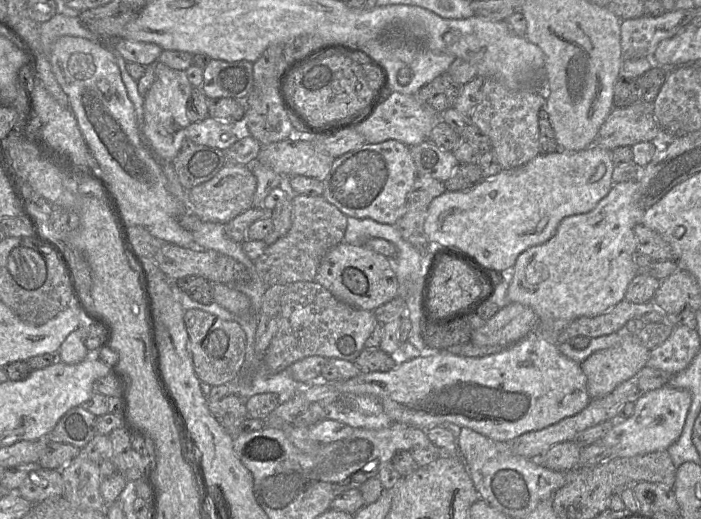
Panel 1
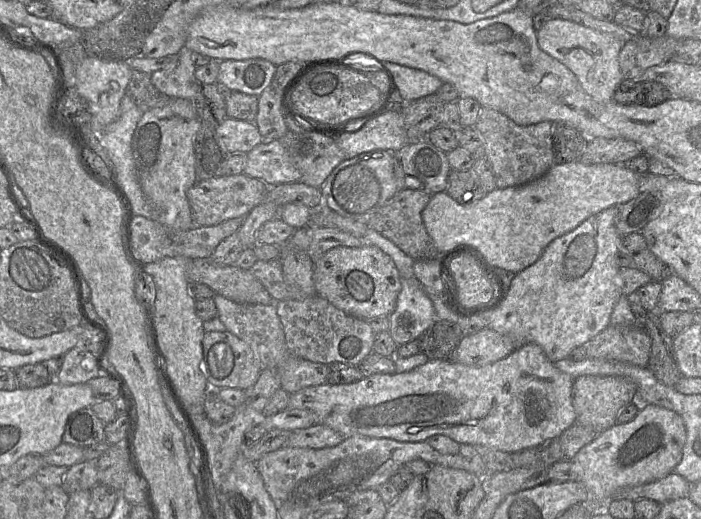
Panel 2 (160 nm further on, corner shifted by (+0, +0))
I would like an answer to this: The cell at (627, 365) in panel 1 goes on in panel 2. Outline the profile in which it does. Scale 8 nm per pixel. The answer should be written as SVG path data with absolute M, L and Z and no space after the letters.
M582 375L574 380L573 405L576 422L601 433L617 423L617 416L621 409L631 404L638 391L638 385L625 377Z

